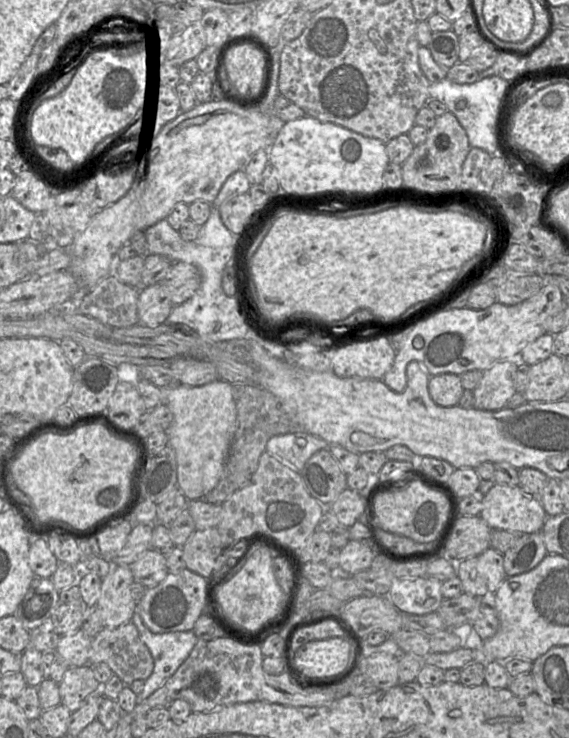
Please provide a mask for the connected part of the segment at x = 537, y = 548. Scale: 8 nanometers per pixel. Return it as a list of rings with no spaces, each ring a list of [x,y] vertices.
[[[540,532],[524,534],[503,553],[506,576],[514,576],[535,568],[548,554]]]

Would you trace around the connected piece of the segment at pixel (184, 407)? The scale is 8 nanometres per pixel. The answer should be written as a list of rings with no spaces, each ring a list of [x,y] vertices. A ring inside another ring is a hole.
[[[216,379],[201,386],[180,385],[164,390],[164,402],[172,412],[172,422],[166,433],[168,445],[172,447],[177,464],[177,488],[188,501],[200,500],[219,483],[224,475],[228,450],[236,430],[237,411],[233,396],[233,385]]]

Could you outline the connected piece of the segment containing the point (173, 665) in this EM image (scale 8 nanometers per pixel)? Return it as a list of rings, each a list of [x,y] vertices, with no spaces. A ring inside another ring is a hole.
[[[136,603],[132,622],[139,631],[141,640],[148,647],[153,660],[152,674],[144,681],[142,692],[137,695],[137,704],[145,701],[158,690],[188,658],[199,638],[193,631],[154,633],[143,622]]]

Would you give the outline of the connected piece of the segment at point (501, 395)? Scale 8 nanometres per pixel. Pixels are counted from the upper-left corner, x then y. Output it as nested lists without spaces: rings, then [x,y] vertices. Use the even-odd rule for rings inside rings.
[[[504,360],[484,370],[479,384],[473,390],[473,407],[486,411],[505,408],[509,399],[516,393],[516,369],[515,363]]]

